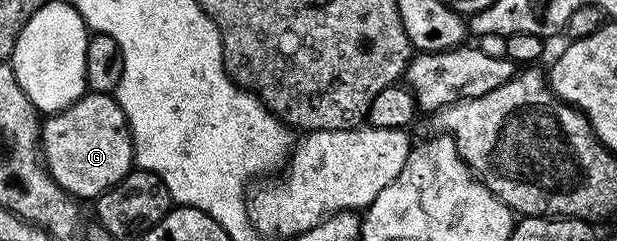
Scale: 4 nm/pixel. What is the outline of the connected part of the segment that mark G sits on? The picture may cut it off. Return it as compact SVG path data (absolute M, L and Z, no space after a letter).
M86 92L65 110L48 115L41 123L41 152L55 184L78 200L95 200L122 182L135 166L133 134L113 94Z

